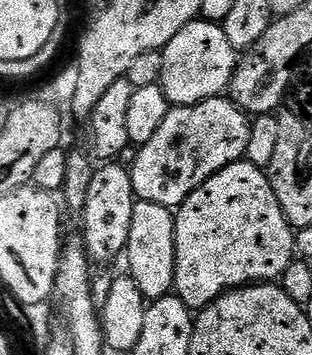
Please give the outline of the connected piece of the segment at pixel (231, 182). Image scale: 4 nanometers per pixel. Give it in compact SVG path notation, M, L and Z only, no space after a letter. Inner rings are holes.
M247 159L236 161L230 167L222 167L202 187L198 187L174 213L176 219L176 284L174 286L175 296L186 303L186 307L193 311L206 308L209 303L216 301L224 293L229 293L232 289L243 289L246 285L253 283L272 283L275 282L286 271L286 267L294 259L296 251L296 235L292 224L286 219L282 207L278 203L278 195L274 195L274 187L268 182L268 174L265 170L254 167Z

